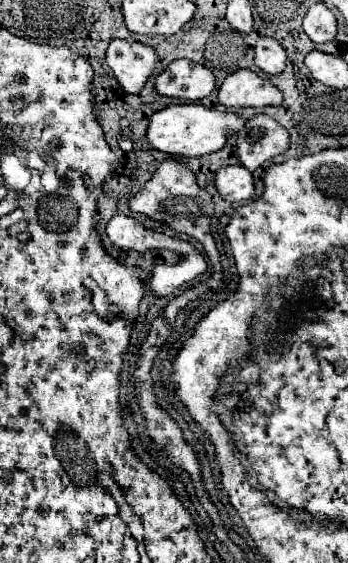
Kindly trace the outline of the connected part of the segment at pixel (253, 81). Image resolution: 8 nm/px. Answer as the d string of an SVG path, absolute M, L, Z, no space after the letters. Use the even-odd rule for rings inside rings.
M237 69L227 75L219 87L217 101L225 107L267 107L281 105L283 95L267 77L261 77L249 69Z

